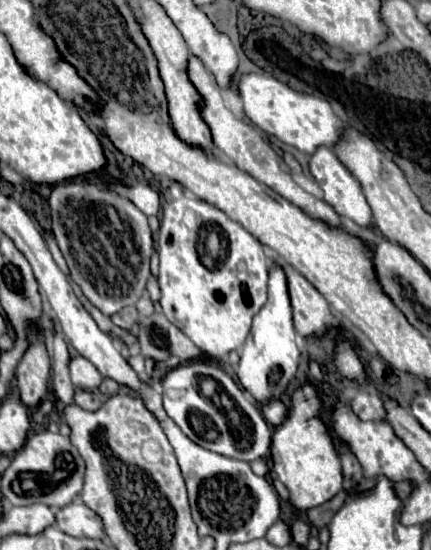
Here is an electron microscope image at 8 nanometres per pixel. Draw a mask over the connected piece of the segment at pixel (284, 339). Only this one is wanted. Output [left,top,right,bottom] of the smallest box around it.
[236,267,300,403]

